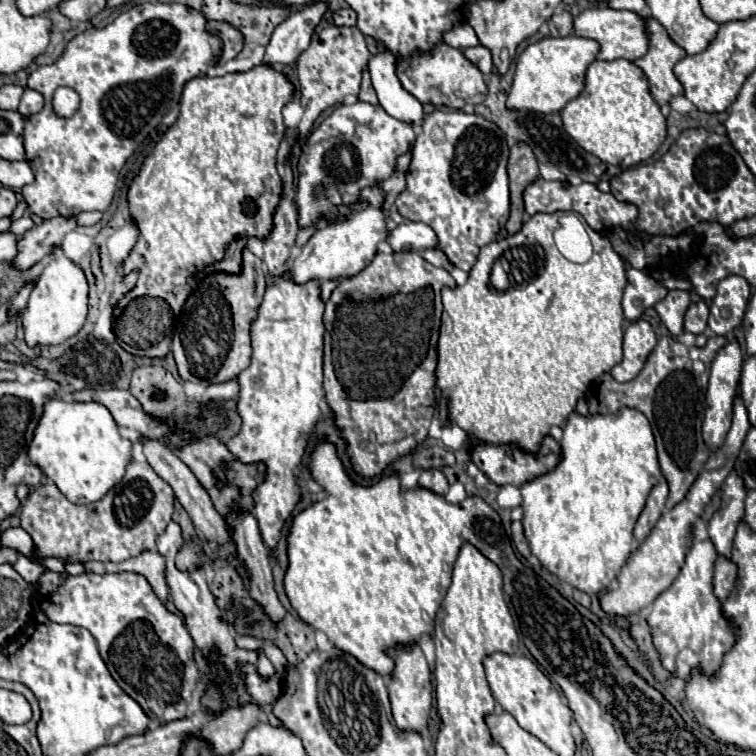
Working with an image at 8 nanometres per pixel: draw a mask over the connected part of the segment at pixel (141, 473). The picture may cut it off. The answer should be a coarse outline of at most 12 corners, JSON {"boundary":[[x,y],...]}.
{"boundary":[[132,460],[102,500],[38,486],[20,508],[36,556],[156,552],[172,488]]}

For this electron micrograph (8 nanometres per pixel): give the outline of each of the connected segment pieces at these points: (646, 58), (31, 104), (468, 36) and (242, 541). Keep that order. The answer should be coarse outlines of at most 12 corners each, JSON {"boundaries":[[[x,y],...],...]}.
{"boundaries":[[[652,16],[648,52],[634,64],[644,70],[654,100],[682,94],[672,68],[686,52]],[[26,88],[18,112],[24,118],[38,114],[44,106],[36,90]],[[468,22],[456,24],[442,40],[458,50],[478,46]],[[252,512],[232,514],[250,596],[272,624],[286,616],[274,592],[268,546]]]}

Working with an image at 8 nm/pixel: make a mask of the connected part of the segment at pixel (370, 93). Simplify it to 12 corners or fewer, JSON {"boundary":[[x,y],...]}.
{"boundary":[[368,70],[362,72],[358,100],[376,104],[376,92]]}

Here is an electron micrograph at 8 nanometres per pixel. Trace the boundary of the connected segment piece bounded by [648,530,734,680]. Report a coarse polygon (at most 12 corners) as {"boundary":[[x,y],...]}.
{"boundary":[[710,540],[692,544],[648,614],[662,666],[714,674],[734,644],[712,594]]}

